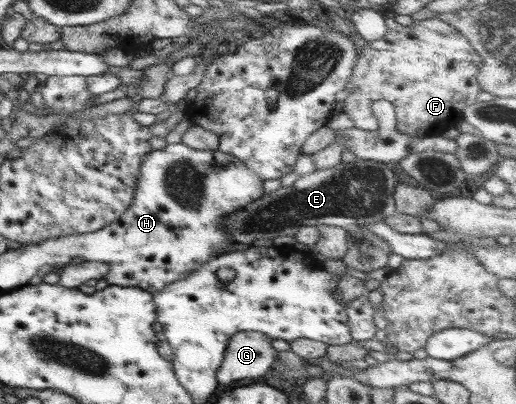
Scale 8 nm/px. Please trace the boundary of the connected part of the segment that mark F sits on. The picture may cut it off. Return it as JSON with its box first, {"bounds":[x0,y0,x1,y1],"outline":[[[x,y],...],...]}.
{"bounds":[341,17,481,137],"outline":[[[385,17],[386,31],[378,41],[367,42],[357,53],[357,62],[349,75],[345,90],[351,92],[343,99],[341,111],[360,130],[372,132],[377,129],[377,120],[371,112],[371,103],[385,100],[394,107],[395,129],[411,137],[440,135],[448,127],[456,127],[462,121],[462,111],[476,102],[480,88],[476,76],[481,70],[481,59],[465,40],[465,37],[451,25],[440,19],[417,19],[409,27],[402,27],[394,19]]]}

